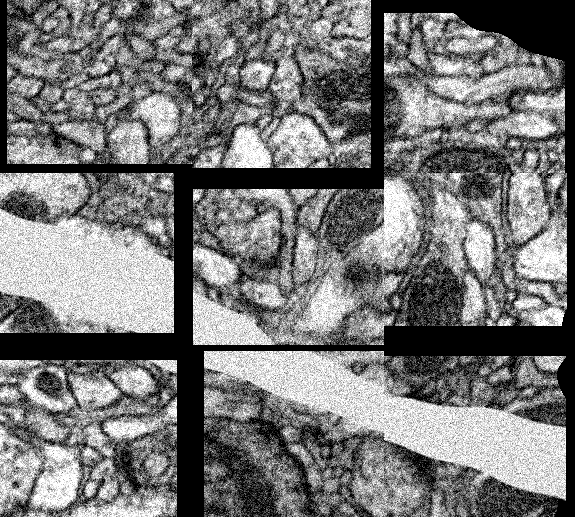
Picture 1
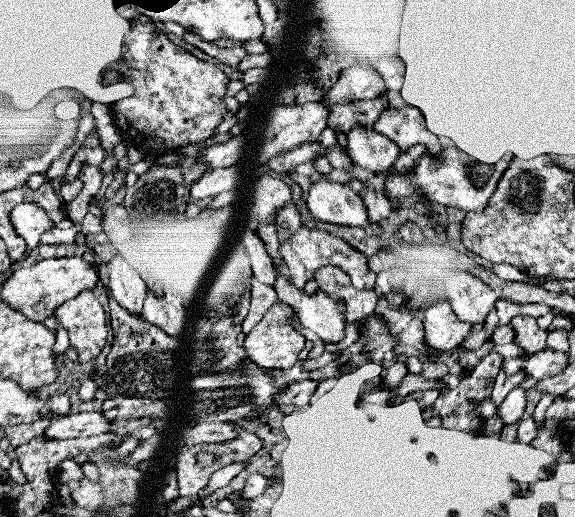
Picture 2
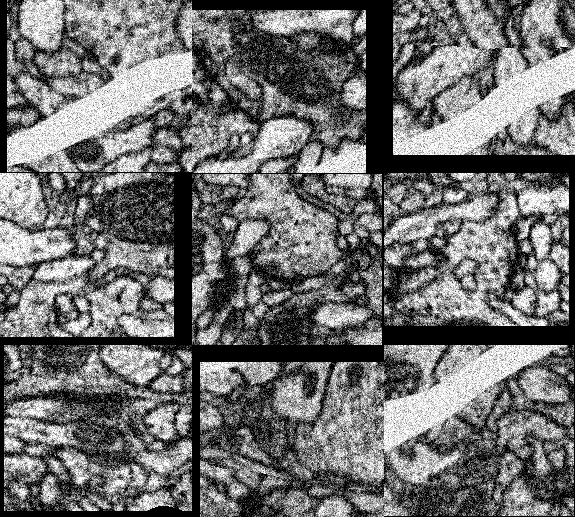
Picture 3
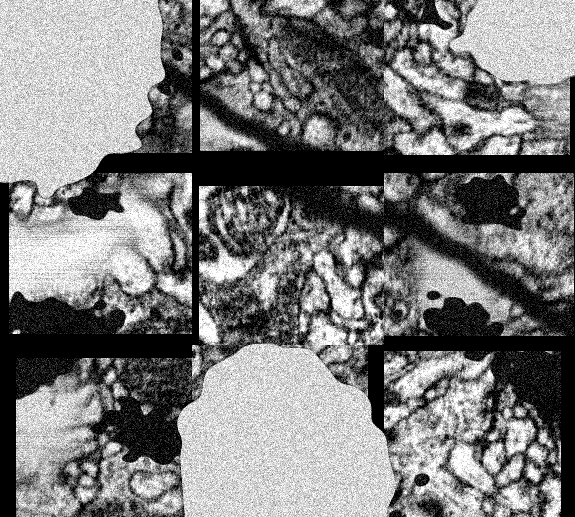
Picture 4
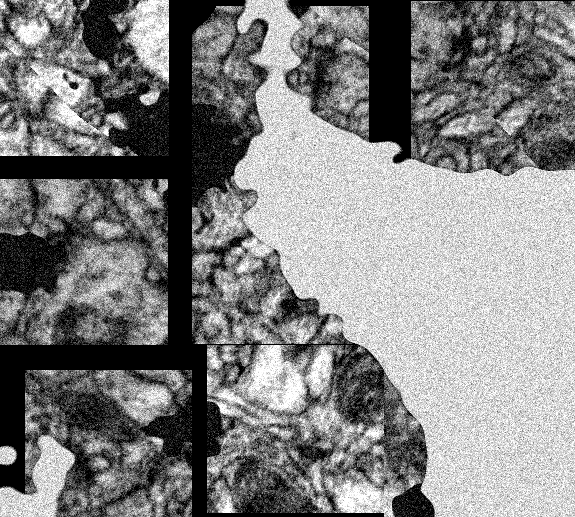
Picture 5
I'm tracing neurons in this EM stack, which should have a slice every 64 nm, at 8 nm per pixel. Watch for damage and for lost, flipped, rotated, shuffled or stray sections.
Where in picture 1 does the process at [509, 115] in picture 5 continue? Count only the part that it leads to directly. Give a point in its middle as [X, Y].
[299, 141]

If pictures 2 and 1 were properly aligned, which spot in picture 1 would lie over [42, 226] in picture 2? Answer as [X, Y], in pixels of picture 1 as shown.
[541, 316]

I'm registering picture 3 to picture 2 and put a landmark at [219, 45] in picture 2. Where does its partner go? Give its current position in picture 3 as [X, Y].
[334, 193]

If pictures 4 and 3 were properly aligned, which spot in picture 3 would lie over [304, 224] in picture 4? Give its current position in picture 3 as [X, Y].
[461, 426]

